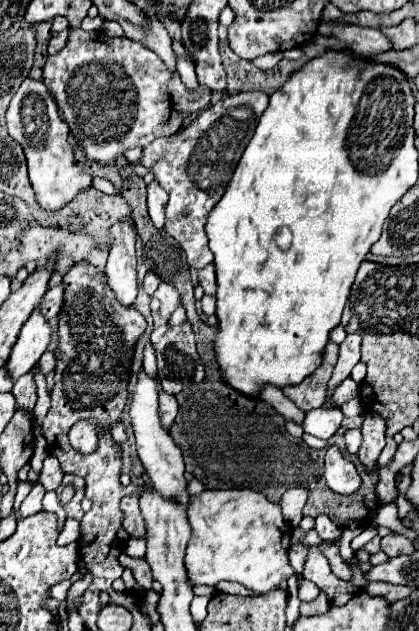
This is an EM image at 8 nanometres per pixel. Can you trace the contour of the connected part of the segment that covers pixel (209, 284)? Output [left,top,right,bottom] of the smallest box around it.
[198,264,218,296]

